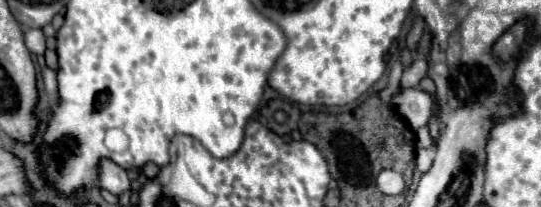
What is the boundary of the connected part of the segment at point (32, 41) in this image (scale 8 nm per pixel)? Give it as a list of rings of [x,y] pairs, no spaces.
[[[25,29],[25,45],[31,53],[43,55],[45,51],[45,35],[41,29]]]

